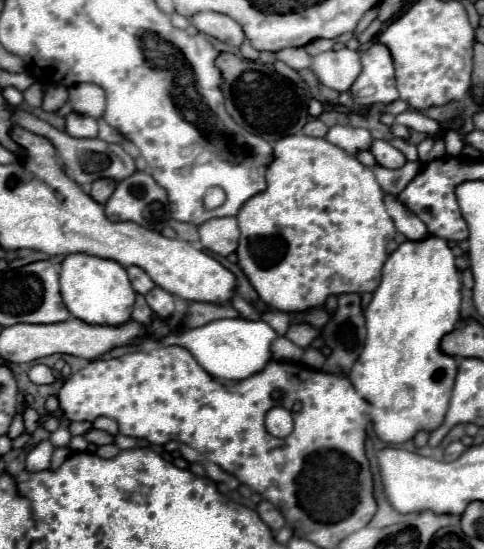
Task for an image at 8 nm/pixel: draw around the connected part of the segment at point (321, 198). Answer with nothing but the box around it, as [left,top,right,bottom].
[238,135,396,313]

